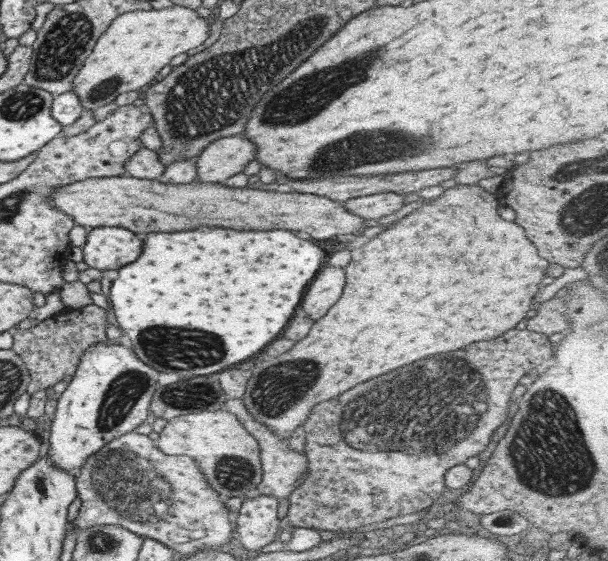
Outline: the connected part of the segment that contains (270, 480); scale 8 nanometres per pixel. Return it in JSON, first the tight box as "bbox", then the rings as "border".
{"bbox":[225,397,307,500],"border":[[[229,397],[229,400],[225,402],[225,408],[241,422],[241,426],[247,430],[247,433],[253,434],[253,438],[257,440],[259,462],[261,463],[261,478],[256,489],[259,491],[259,495],[262,496],[271,496],[279,500],[287,499],[289,494],[296,489],[296,486],[307,471],[306,456],[303,452],[298,453],[289,448],[285,450],[278,448],[277,446],[279,446],[281,438],[273,435],[262,423],[255,422],[243,406],[244,404],[241,404],[241,398],[235,399]]]}

